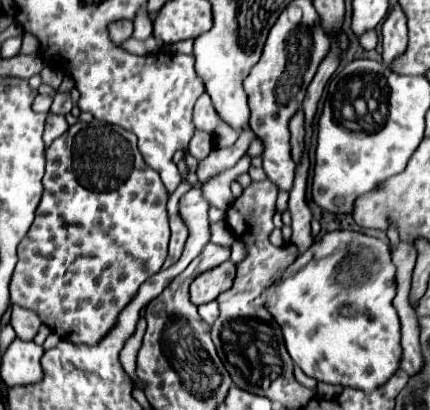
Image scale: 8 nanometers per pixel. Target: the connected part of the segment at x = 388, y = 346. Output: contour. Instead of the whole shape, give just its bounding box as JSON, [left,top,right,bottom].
[267,233,401,393]

